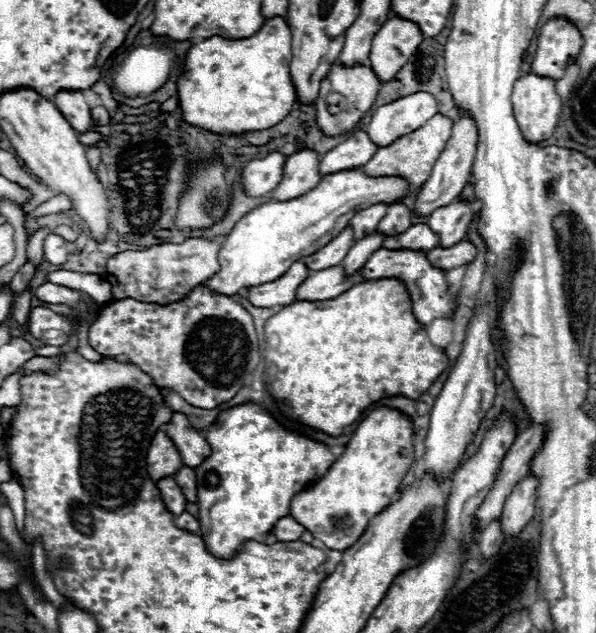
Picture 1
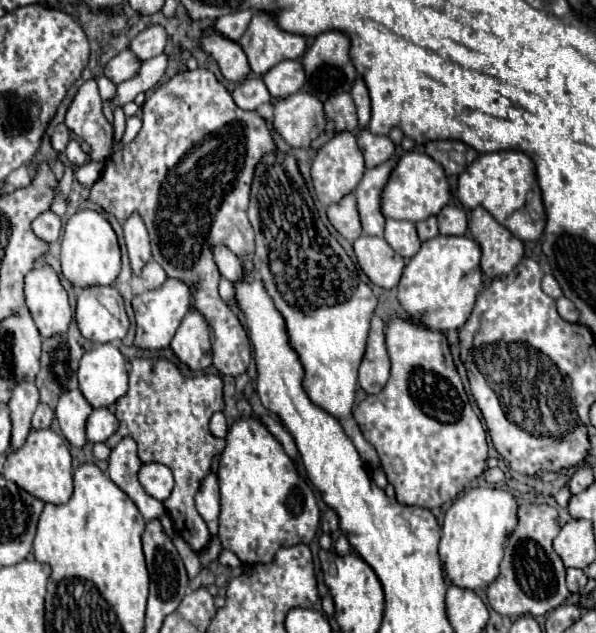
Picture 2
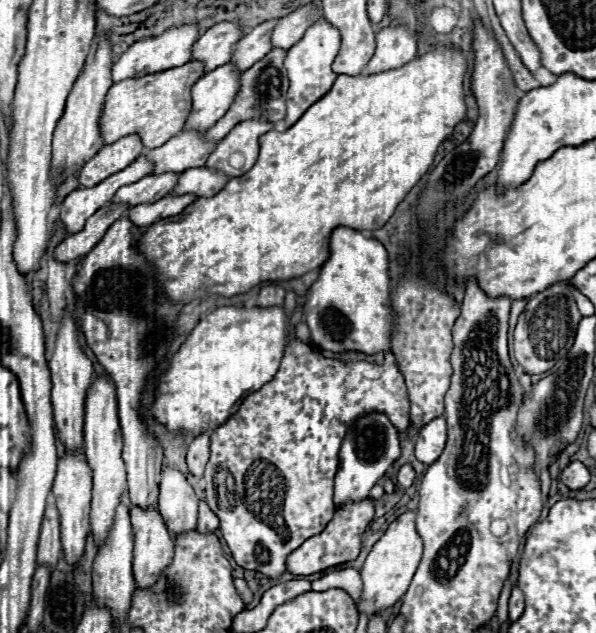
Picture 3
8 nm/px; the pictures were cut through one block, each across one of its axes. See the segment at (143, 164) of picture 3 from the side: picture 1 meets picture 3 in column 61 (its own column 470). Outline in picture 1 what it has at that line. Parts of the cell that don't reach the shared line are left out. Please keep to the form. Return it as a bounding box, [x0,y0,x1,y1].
[428,200,474,248]

